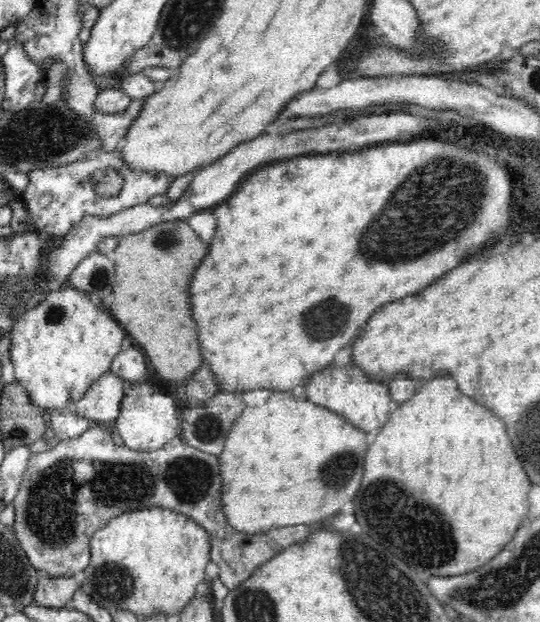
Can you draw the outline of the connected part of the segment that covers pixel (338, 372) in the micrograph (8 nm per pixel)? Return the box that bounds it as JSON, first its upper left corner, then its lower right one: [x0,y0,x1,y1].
[305,361,421,433]

